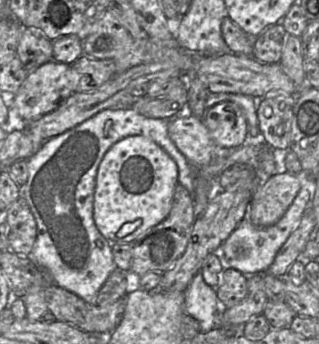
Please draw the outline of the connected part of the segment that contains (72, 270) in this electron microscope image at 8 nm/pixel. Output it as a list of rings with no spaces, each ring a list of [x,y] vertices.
[[[132,108],[106,109],[74,128],[45,141],[40,149],[27,160],[28,180],[20,186],[20,197],[28,204],[37,224],[36,241],[28,257],[42,268],[55,284],[88,303],[94,304],[100,289],[117,268],[113,258],[112,243],[99,232],[94,222],[94,193],[99,164],[106,152],[119,140],[140,135],[154,141],[176,162],[178,183],[186,187],[193,195],[196,172],[168,135],[168,126],[175,118],[177,117],[149,118]]]

